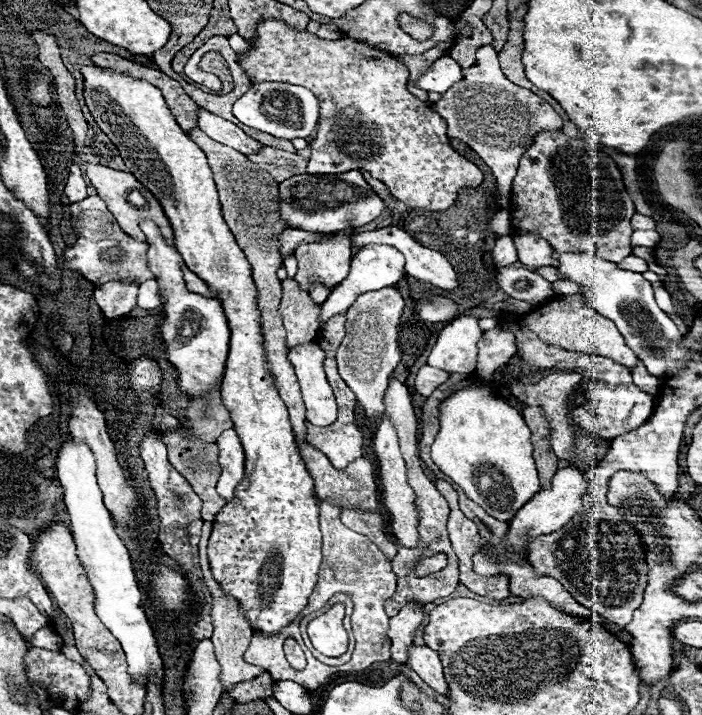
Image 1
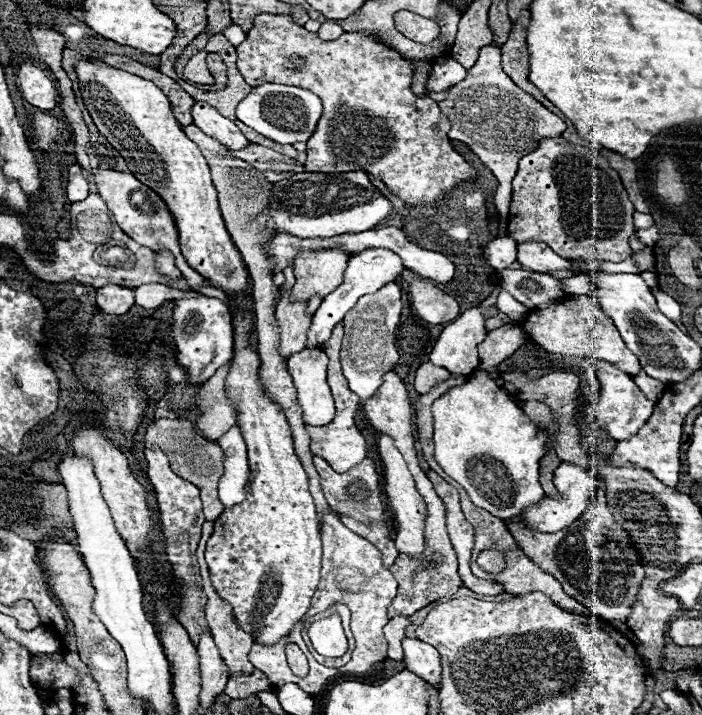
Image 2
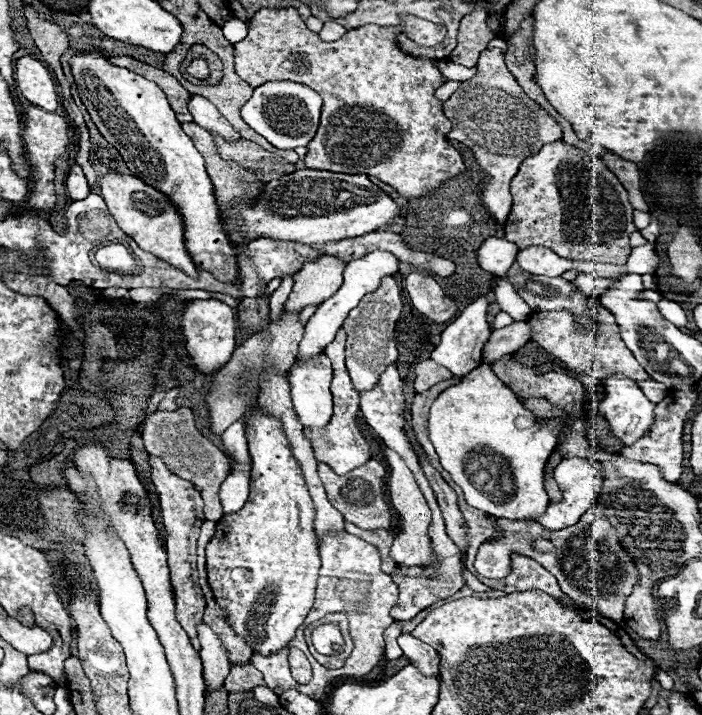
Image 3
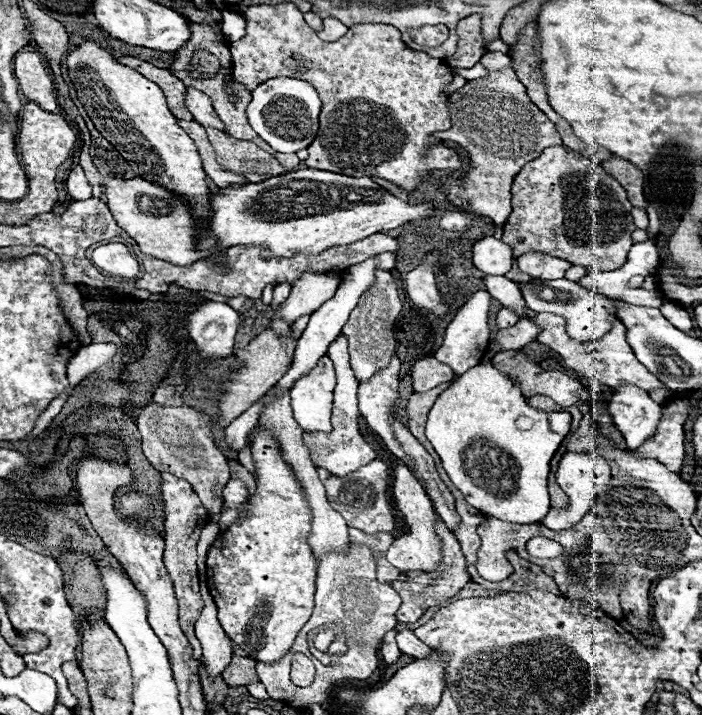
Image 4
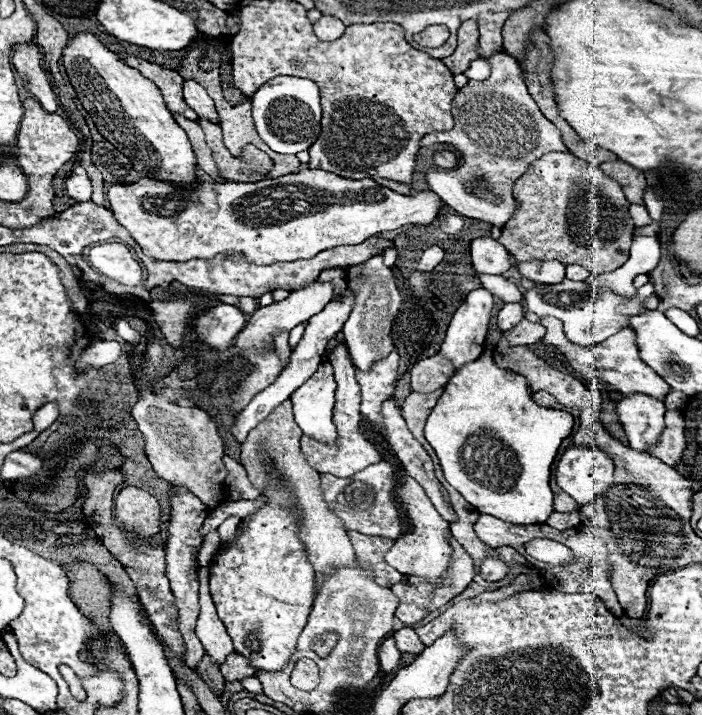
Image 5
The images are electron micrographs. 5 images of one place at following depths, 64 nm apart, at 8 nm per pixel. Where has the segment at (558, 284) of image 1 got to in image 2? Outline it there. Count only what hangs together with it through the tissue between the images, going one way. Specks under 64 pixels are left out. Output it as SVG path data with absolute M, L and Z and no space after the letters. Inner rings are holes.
M578 274L578 276L572 276L572 278L560 280L560 286L566 294L572 294L572 296L592 294L592 282L590 282L590 276L586 276L586 274Z

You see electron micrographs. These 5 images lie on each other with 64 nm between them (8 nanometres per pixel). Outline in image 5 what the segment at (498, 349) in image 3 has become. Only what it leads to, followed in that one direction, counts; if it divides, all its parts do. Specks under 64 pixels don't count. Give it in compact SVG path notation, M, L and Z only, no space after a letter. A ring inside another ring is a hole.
M520 320L518 326L514 326L512 330L504 330L504 338L508 340L510 346L530 346L542 340L542 336L546 334L546 328L542 328L542 324L538 322L530 322L530 320Z

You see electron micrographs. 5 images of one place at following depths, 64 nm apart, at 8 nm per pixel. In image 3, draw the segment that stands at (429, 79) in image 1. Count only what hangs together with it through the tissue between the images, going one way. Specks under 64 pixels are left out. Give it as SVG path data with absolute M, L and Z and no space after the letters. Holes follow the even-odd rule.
M438 60L438 70L444 76L444 82L462 82L474 76L474 68L466 68L460 64L454 64L450 60Z

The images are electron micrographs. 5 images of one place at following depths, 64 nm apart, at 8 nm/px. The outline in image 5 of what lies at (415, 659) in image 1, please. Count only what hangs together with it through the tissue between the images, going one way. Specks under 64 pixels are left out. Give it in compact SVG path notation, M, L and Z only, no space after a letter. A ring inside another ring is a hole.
M402 628L394 632L394 640L400 652L408 652L408 654L420 654L426 646L418 640L416 632L412 628Z

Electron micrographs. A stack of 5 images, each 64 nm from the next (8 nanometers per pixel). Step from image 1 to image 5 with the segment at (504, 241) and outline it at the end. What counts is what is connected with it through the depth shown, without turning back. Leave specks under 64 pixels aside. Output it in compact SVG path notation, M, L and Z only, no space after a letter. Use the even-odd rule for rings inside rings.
M476 238L470 246L474 270L480 274L504 274L510 268L508 250L494 238Z

